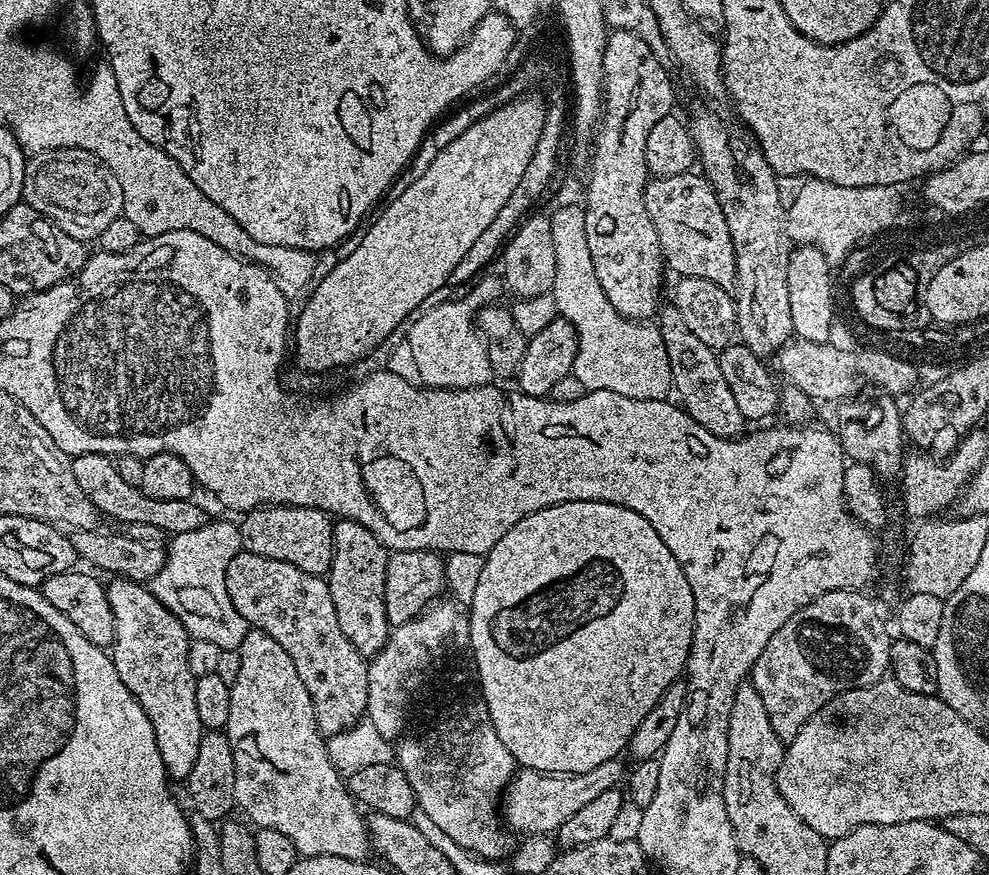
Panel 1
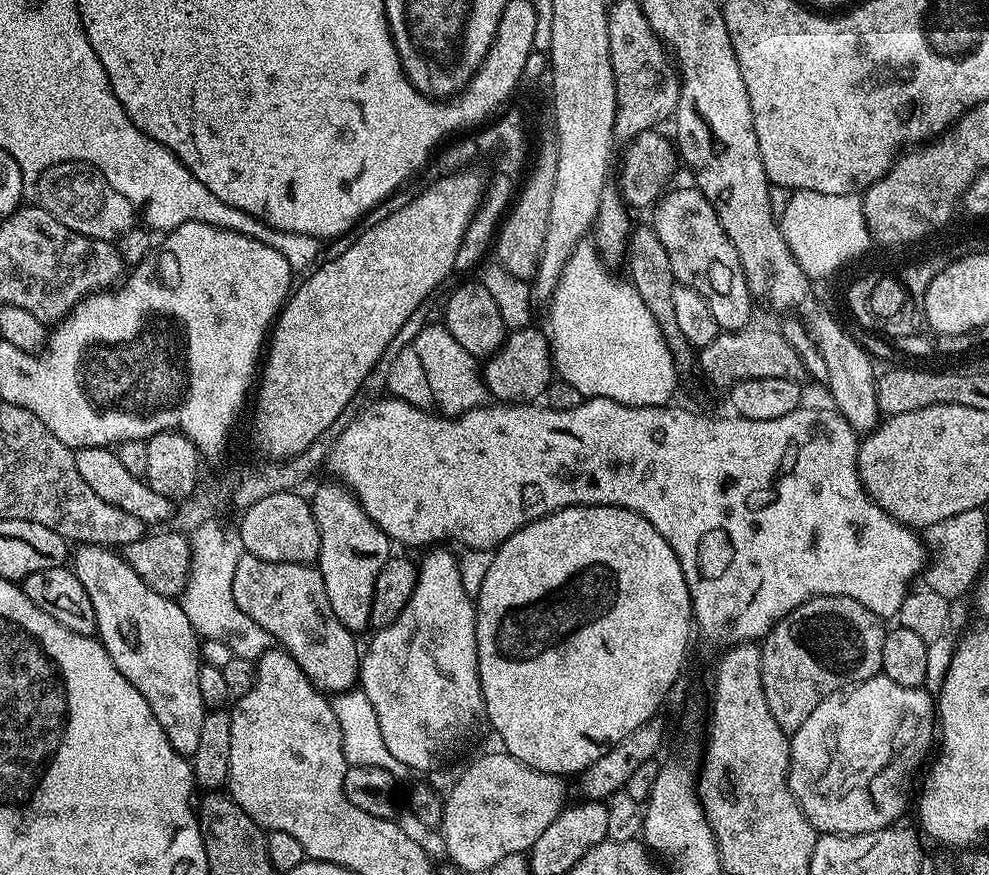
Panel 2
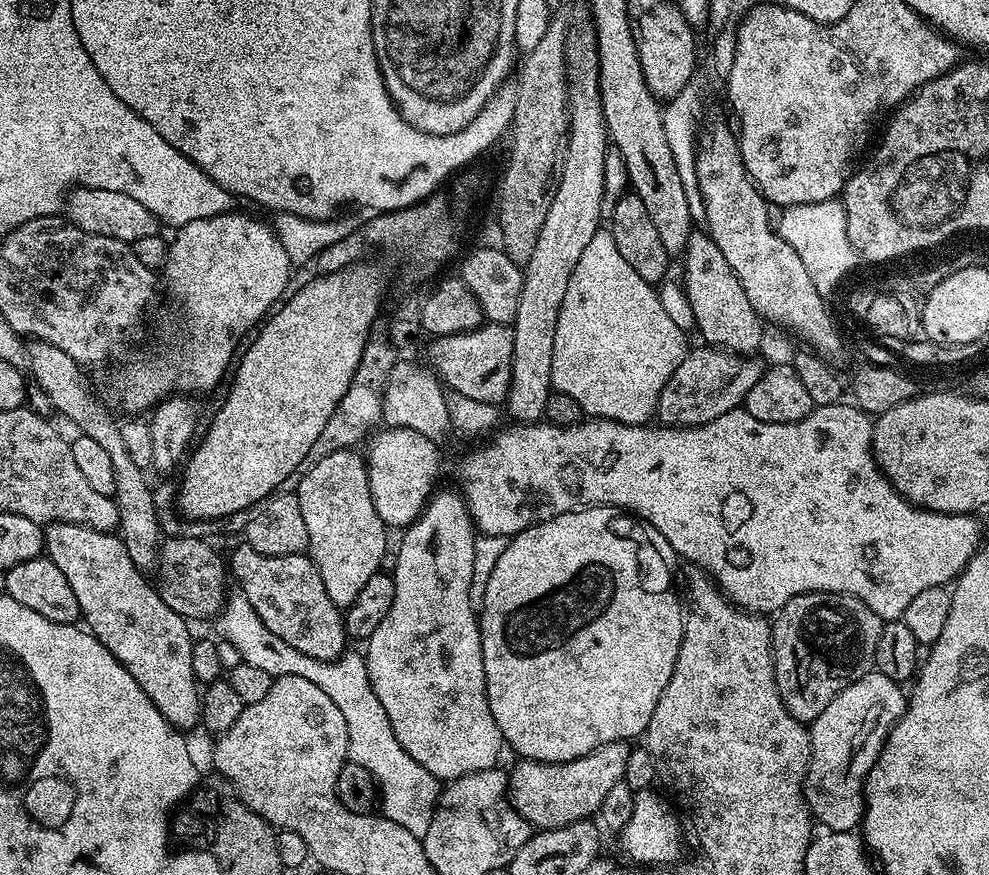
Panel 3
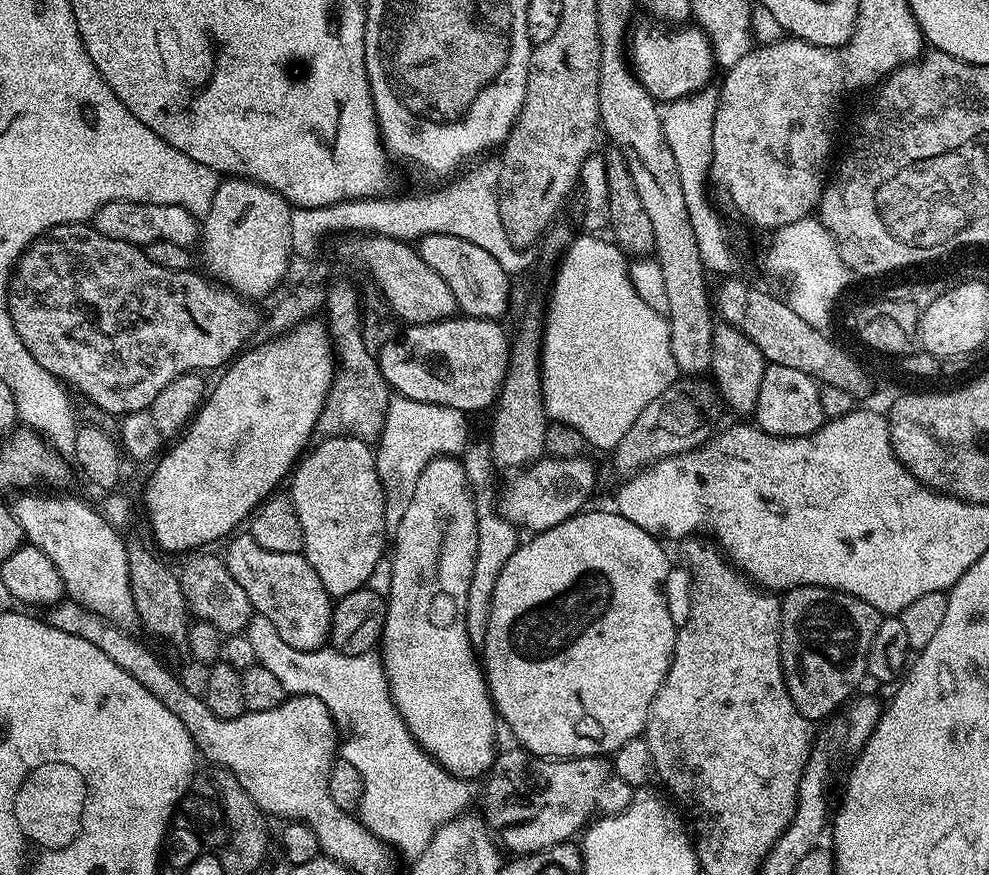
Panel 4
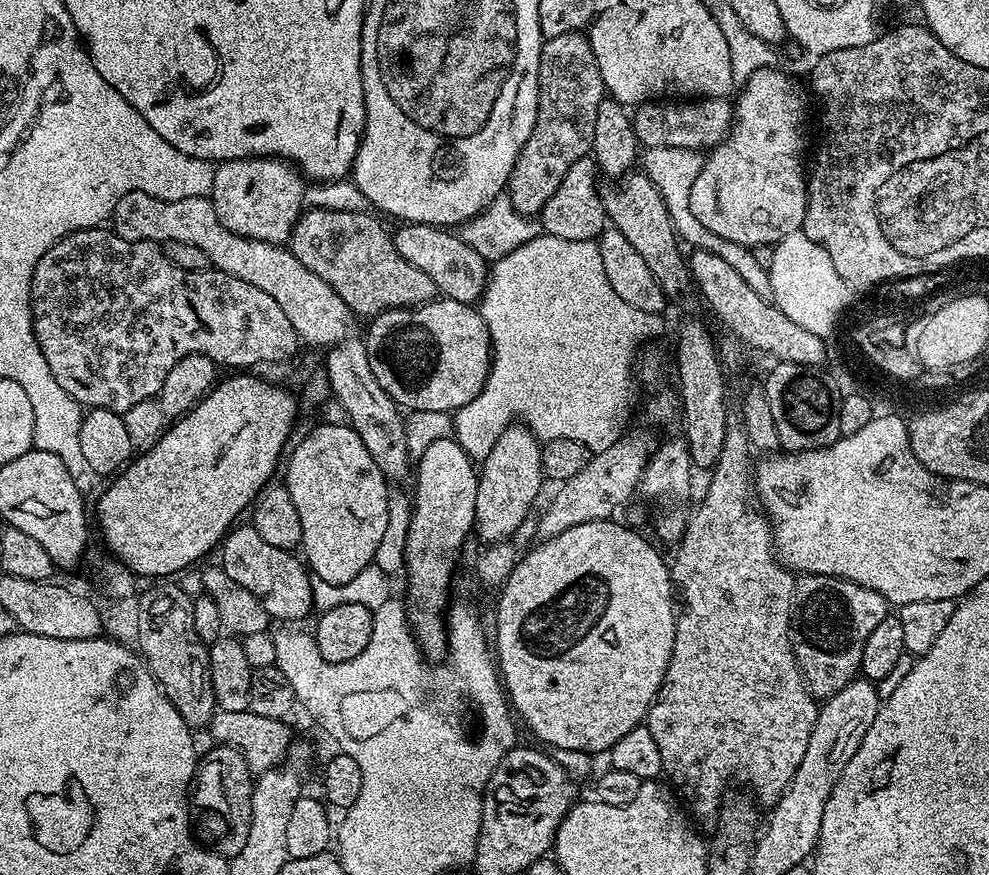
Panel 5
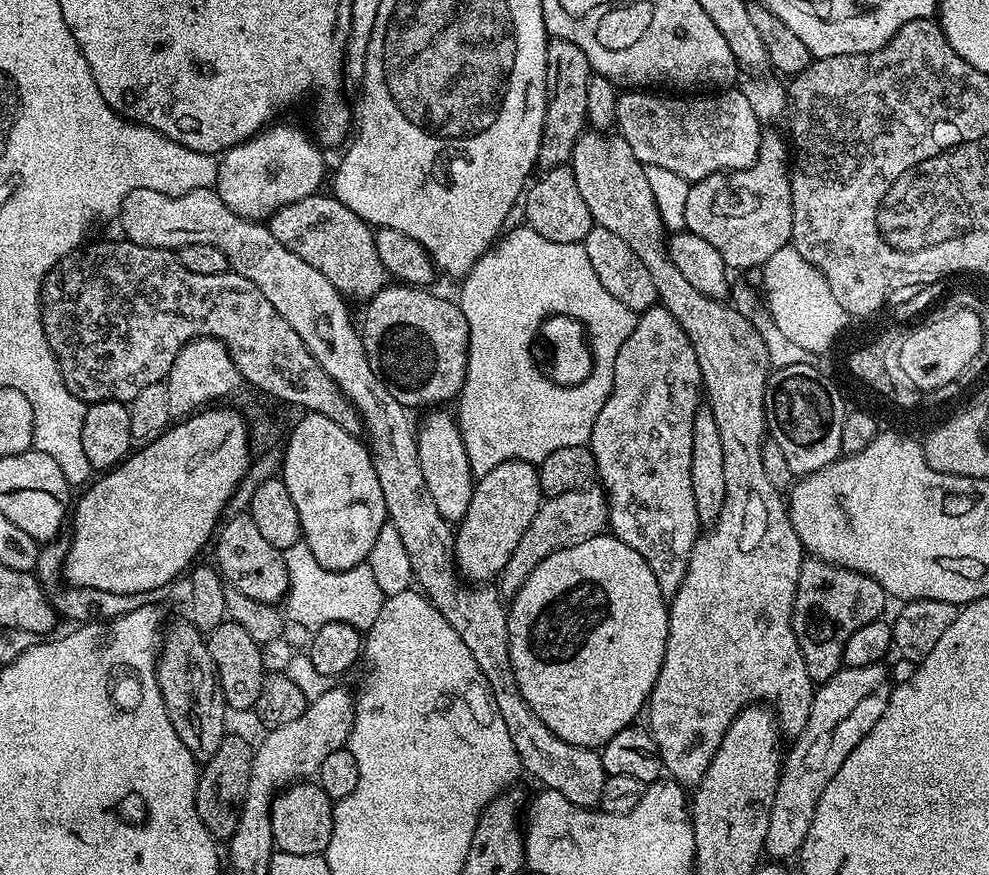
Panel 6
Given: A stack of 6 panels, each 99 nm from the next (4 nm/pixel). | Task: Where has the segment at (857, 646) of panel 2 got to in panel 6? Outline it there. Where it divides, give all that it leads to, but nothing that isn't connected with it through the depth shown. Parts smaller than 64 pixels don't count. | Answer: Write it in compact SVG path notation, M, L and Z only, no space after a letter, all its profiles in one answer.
M804 559L796 583L796 601L792 604L792 629L813 682L829 680L840 671L850 634L866 626L866 622L881 619L884 600L886 593L874 578L843 568L841 564Z

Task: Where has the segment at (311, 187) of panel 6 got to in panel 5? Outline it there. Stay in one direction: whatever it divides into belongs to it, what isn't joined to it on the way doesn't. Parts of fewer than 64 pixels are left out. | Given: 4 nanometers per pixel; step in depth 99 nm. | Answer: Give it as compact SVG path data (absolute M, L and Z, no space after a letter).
M251 156L249 160L225 160L216 168L210 197L218 222L239 236L287 245L301 212L306 208L306 180L287 160Z

